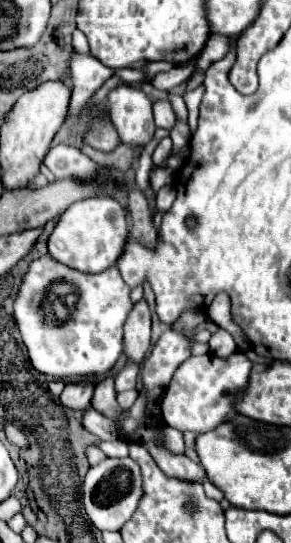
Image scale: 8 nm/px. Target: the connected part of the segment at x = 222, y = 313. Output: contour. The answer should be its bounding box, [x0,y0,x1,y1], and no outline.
[206,293,248,349]

